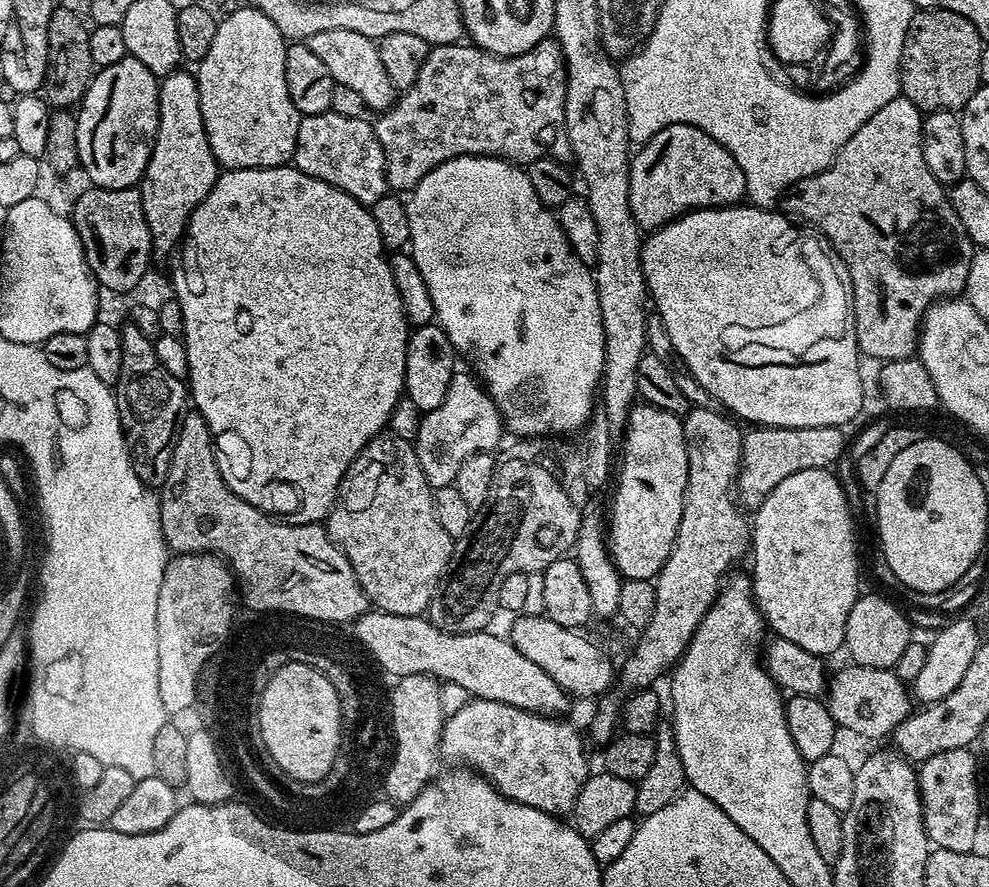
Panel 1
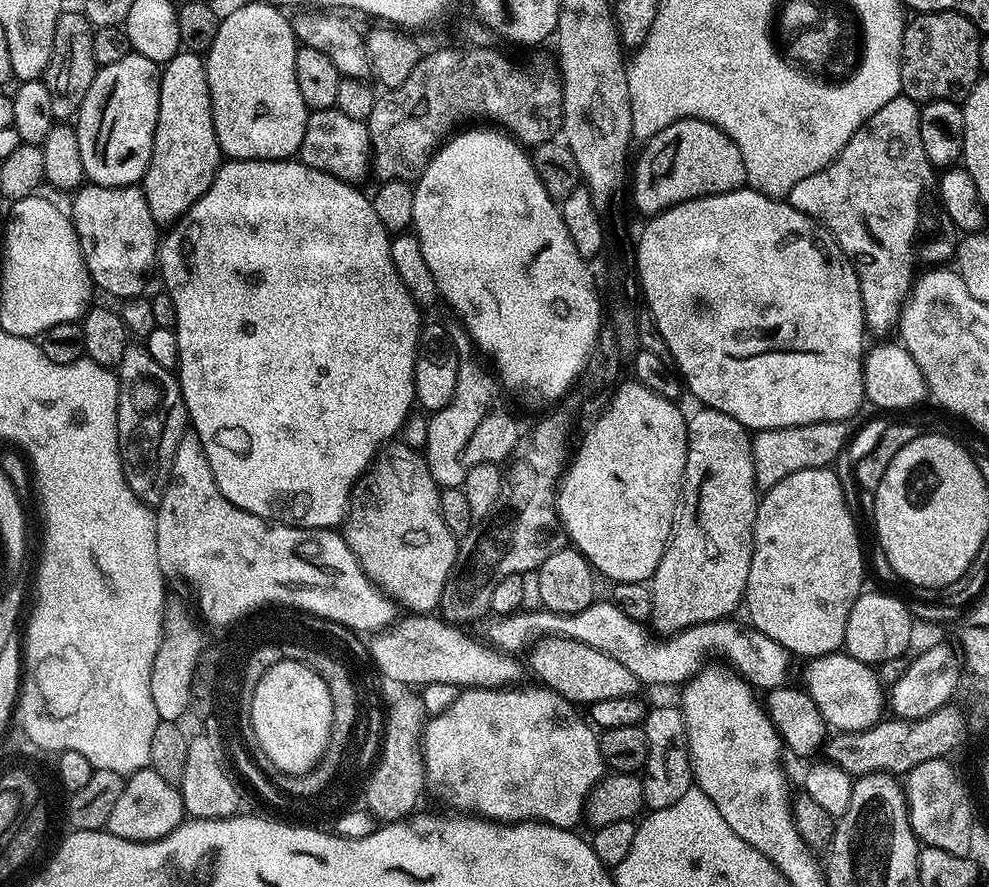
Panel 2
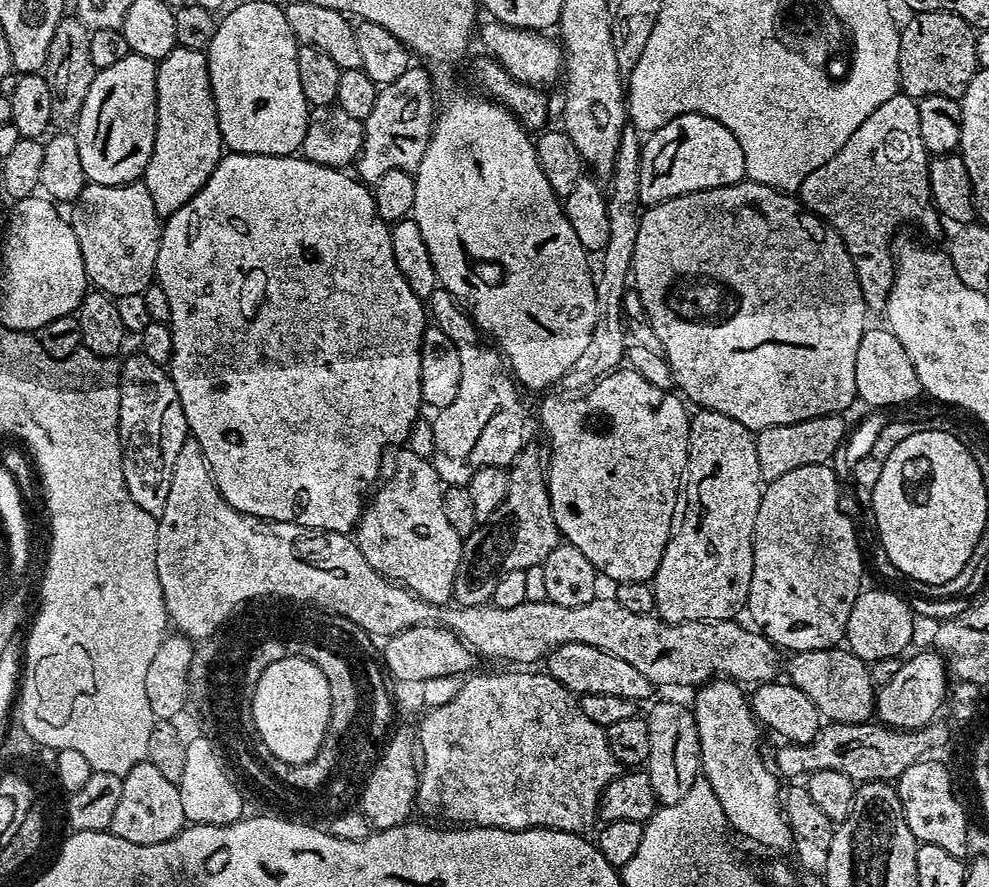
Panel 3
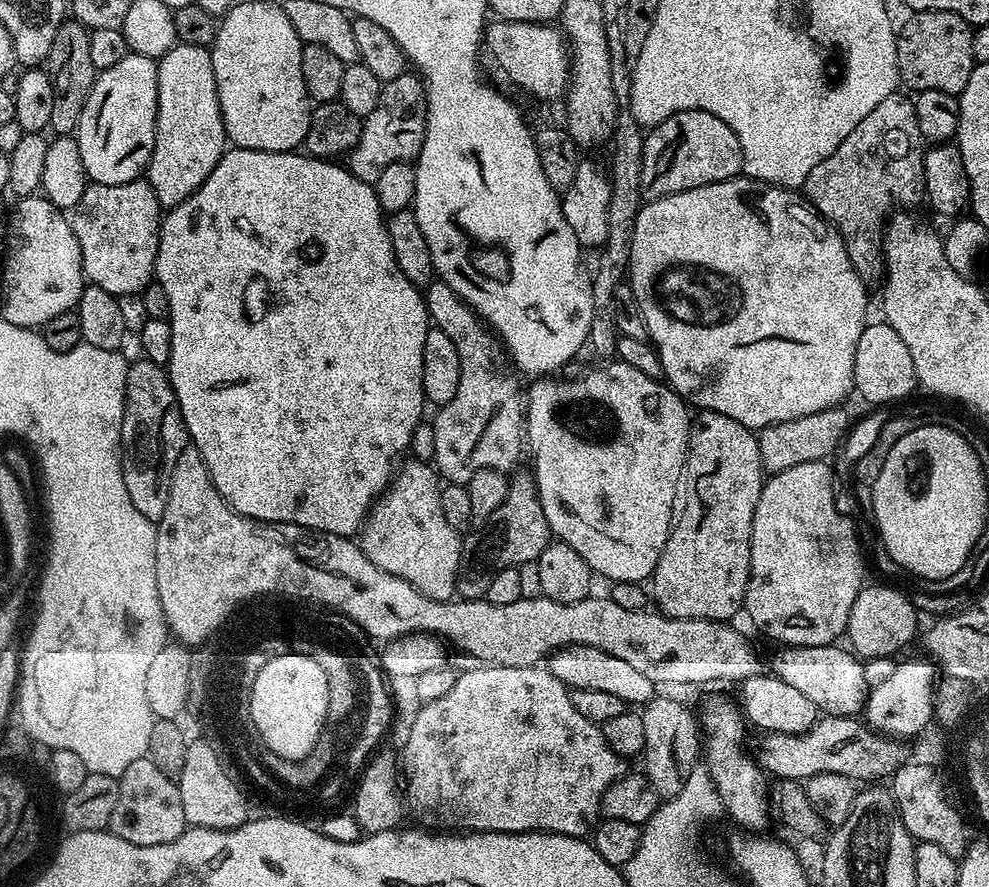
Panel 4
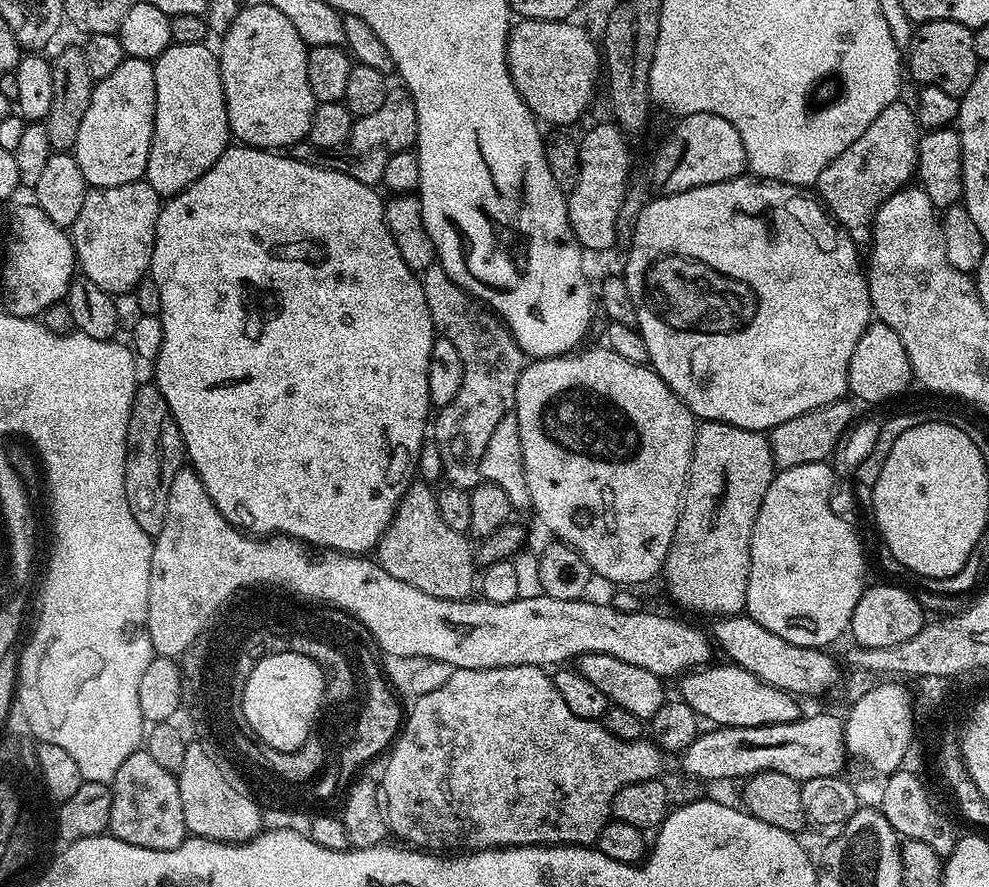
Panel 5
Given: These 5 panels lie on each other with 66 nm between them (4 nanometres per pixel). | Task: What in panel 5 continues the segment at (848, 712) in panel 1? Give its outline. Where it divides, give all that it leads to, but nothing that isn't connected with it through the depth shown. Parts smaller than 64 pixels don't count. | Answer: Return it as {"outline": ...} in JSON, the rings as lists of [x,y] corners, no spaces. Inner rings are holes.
{"outline":[[[747,614],[722,616],[710,628],[710,636],[715,647],[725,652],[727,659],[737,664],[742,670],[754,674],[762,682],[774,686],[783,692],[790,692],[797,698],[820,696],[828,692],[836,683],[841,683],[842,672],[836,669],[836,660],[823,648],[803,648],[770,634],[766,626],[754,622]]]}

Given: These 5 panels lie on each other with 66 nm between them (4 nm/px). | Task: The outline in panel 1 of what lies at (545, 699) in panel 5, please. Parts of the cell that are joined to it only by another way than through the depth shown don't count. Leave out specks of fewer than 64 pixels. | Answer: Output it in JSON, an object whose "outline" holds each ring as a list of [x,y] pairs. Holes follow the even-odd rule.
{"outline":[[[472,698],[457,713],[445,719],[444,730],[438,741],[438,752],[441,757],[449,756],[457,765],[475,770],[506,799],[522,806],[534,806],[534,810],[549,812],[552,816],[560,816],[571,813],[578,798],[578,790],[582,790],[590,775],[584,740],[579,730],[567,724],[566,720],[555,715],[527,712],[518,706],[506,706],[506,702]]]}

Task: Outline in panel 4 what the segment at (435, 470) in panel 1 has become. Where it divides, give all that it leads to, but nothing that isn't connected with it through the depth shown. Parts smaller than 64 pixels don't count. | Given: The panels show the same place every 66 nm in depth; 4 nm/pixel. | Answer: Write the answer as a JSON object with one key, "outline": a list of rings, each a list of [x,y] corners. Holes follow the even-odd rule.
{"outline":[[[436,278],[427,285],[423,293],[424,304],[428,308],[428,319],[450,342],[454,342],[454,350],[458,350],[460,359],[460,373],[458,374],[458,390],[450,402],[439,405],[436,420],[431,421],[434,430],[434,464],[439,475],[445,481],[467,485],[470,478],[483,468],[489,468],[495,472],[507,473],[508,468],[516,464],[516,459],[522,452],[522,388],[520,392],[520,380],[514,361],[508,355],[499,336],[481,320],[474,308],[471,308],[450,286]]]}

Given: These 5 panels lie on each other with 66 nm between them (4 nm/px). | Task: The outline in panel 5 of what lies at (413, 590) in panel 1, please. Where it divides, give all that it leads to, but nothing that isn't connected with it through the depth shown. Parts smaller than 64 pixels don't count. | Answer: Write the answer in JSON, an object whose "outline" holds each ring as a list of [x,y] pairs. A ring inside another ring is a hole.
{"outline":[[[413,482],[396,507],[392,524],[376,545],[374,556],[386,574],[434,598],[466,600],[473,595],[478,580],[474,548],[468,545],[467,539],[469,537],[465,533],[450,530],[450,526],[442,522],[442,514],[438,514],[436,505],[436,492],[427,483]]]}

